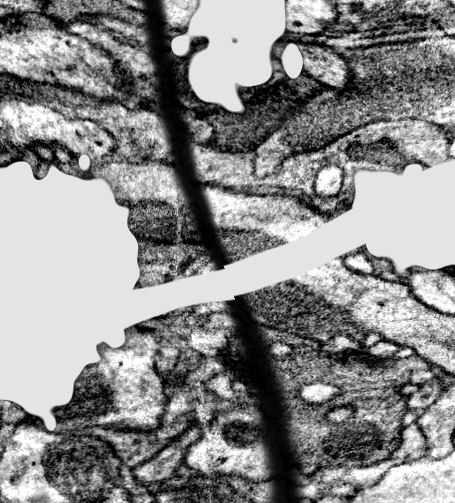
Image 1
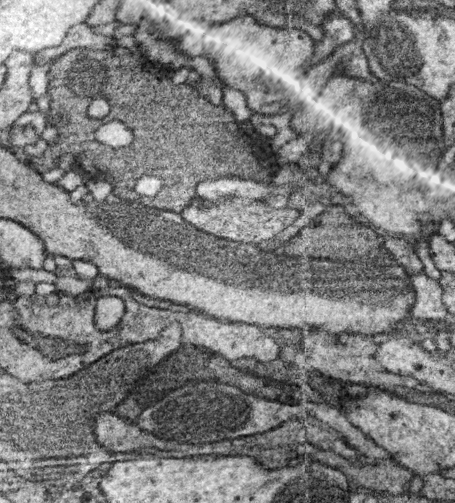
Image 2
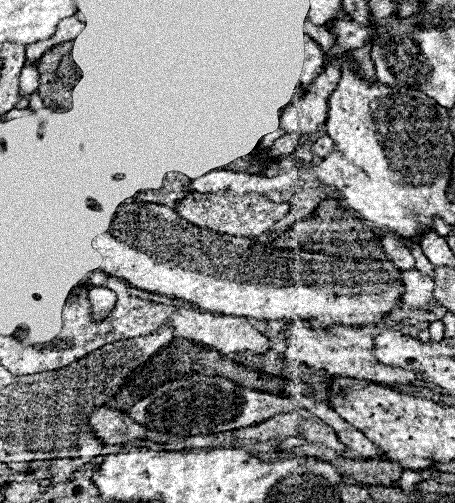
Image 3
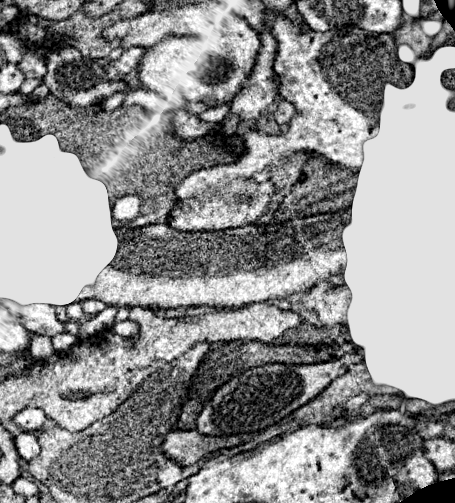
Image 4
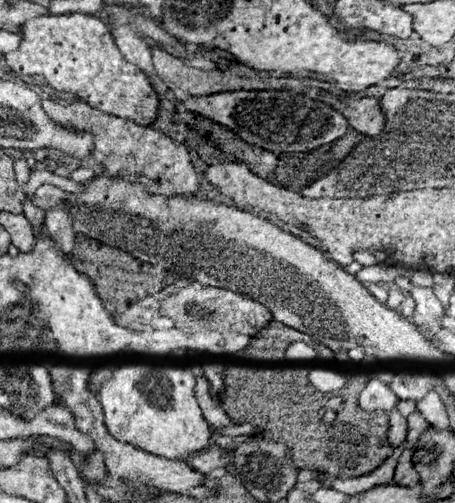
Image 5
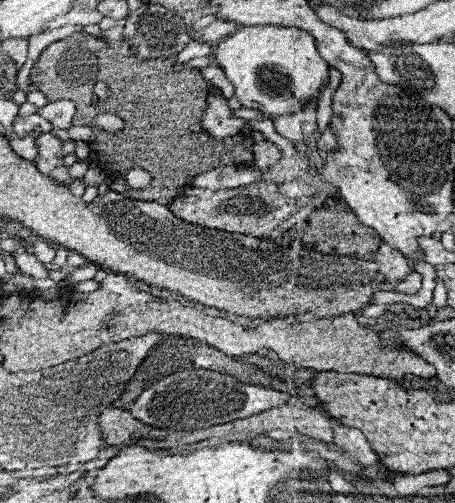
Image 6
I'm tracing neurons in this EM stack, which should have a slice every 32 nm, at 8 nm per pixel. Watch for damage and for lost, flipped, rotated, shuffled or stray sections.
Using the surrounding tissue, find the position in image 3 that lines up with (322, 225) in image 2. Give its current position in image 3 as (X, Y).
(314, 219)

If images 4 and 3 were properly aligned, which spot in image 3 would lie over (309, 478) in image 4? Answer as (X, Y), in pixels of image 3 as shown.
(219, 497)

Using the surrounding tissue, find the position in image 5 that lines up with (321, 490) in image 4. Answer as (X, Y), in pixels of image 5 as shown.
(272, 3)

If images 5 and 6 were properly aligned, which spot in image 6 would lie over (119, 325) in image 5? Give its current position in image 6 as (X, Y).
(329, 185)

